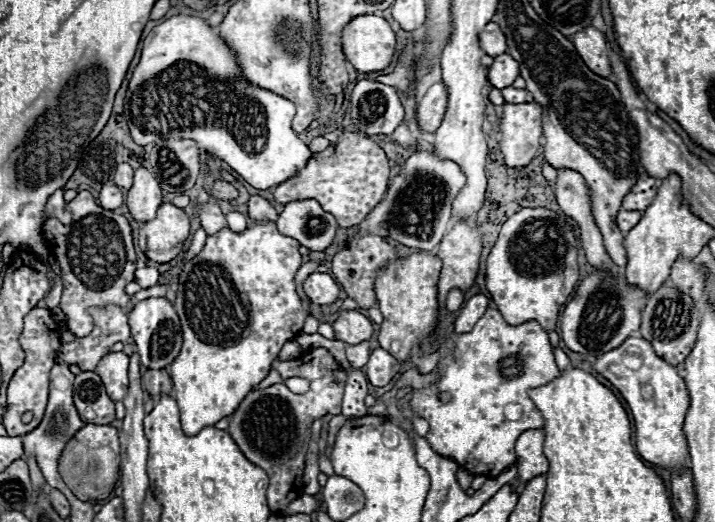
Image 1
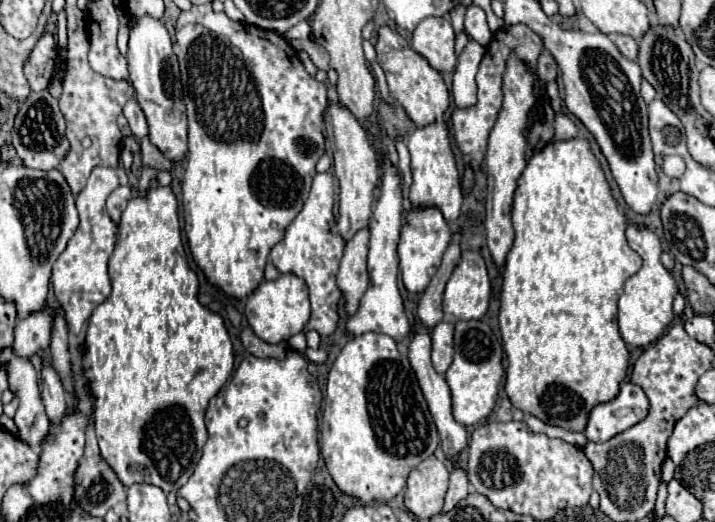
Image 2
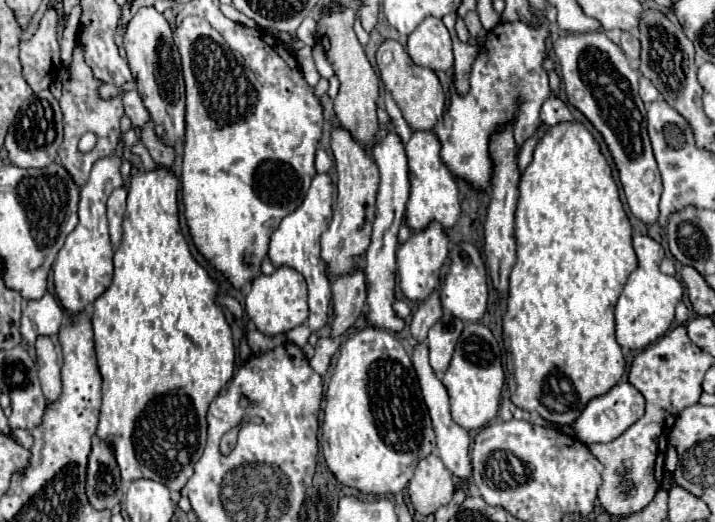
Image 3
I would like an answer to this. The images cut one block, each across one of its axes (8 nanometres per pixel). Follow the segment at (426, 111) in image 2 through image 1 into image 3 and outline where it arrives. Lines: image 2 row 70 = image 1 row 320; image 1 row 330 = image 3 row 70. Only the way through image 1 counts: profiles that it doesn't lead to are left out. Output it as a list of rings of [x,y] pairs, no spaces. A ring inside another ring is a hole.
[[[386,40],[378,52],[376,52],[376,62],[378,62],[378,70],[380,70],[380,78],[386,86],[386,90],[392,94],[394,102],[398,104],[404,120],[408,122],[412,132],[418,130],[432,130],[438,122],[438,118],[444,112],[444,92],[440,86],[438,76],[430,70],[430,68],[420,68],[416,66],[408,52],[400,46],[400,42],[396,40]]]

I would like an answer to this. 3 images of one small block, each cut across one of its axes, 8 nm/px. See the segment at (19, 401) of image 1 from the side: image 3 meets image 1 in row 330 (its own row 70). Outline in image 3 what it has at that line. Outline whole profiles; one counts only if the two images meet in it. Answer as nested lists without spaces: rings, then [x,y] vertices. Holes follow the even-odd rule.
[[[48,8],[40,20],[36,34],[30,40],[20,42],[20,62],[24,80],[30,84],[34,94],[50,88],[62,62],[58,46],[58,24],[60,14],[56,8]]]

